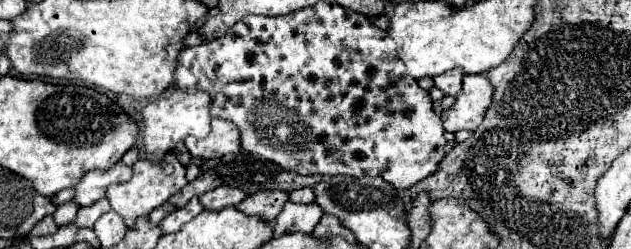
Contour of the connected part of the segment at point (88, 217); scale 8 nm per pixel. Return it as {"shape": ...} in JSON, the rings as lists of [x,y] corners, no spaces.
{"shape":[[[102,198],[102,200],[98,200],[96,204],[92,204],[92,206],[88,206],[88,208],[80,208],[78,214],[76,214],[74,224],[76,224],[78,228],[92,228],[94,222],[96,222],[104,212],[108,212],[108,210],[110,210],[110,204],[106,202],[106,198]]]}

